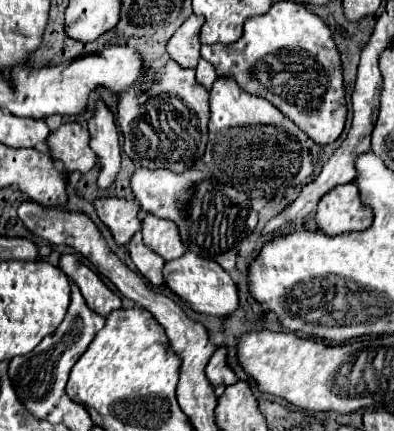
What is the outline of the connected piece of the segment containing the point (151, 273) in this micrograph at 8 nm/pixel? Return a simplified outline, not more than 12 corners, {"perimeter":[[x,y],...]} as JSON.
{"perimeter":[[141,233],[129,241],[139,273],[155,287],[163,283],[165,259],[143,245]]}

